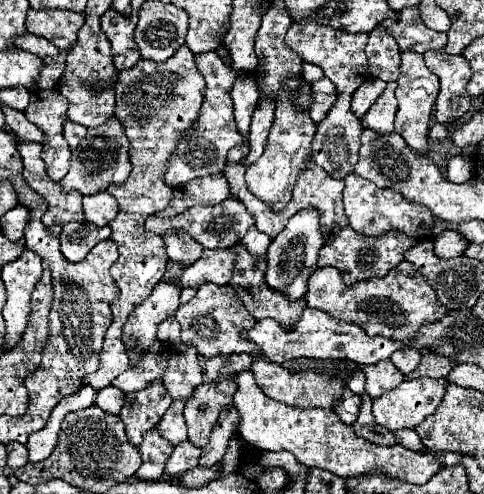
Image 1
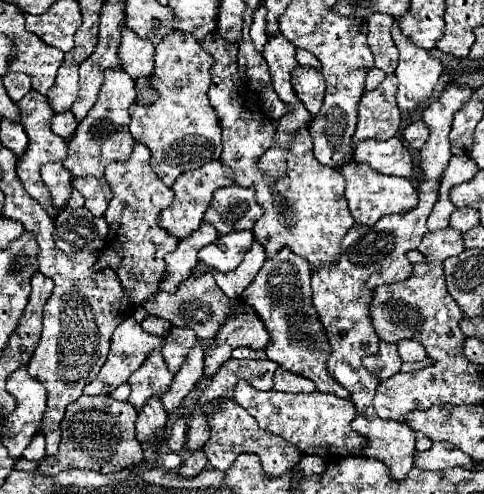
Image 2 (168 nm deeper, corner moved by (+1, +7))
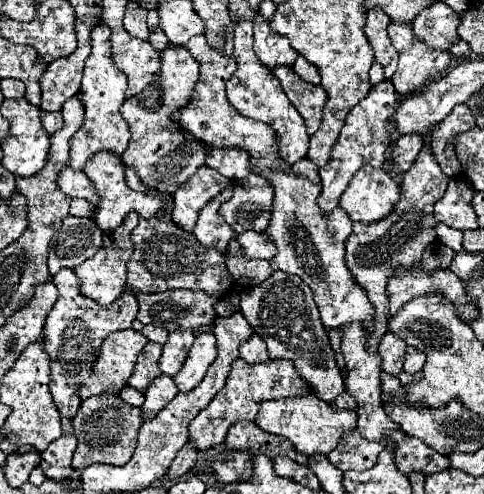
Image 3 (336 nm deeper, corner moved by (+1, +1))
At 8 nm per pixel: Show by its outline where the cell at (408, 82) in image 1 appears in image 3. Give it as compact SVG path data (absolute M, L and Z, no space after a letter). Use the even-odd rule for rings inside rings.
M390 23L388 37L400 55L392 83L402 97L416 93L430 79L450 67L452 57L446 51L428 51L424 43L414 37L410 23Z

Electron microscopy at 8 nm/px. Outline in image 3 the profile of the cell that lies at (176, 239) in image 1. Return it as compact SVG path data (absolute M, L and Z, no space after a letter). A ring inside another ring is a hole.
M202 167L186 183L182 183L174 193L172 221L186 233L192 233L200 215L200 209L230 187L230 179L214 171L212 167Z

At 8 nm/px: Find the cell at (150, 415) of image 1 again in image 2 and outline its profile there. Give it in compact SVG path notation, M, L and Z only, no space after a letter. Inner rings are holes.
M156 349L150 353L150 357L146 357L144 365L130 375L128 383L132 387L132 393L128 401L136 407L136 411L140 411L152 395L160 395L170 387L172 377L174 375L166 369L166 363L162 359L162 351Z

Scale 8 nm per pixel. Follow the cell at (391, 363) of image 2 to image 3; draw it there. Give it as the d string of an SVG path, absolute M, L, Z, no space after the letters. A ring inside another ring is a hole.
M386 333L380 341L378 351L382 357L382 371L388 375L398 375L402 371L402 363L406 355L406 343L400 337Z

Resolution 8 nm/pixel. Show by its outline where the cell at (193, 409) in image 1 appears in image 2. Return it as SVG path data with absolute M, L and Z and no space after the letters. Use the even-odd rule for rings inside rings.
M228 401L226 405L222 405L220 411L210 415L210 429L212 429L212 435L210 435L208 443L204 445L204 451L206 451L210 465L220 471L228 469L240 453L256 453L262 459L264 471L268 475L282 475L286 469L290 469L292 465L298 463L298 457L302 457L302 453L294 445L286 443L278 435L272 435L272 433L266 433L264 429L260 429L258 423L254 421L254 417L250 413L246 413L246 409L242 409L234 401Z

